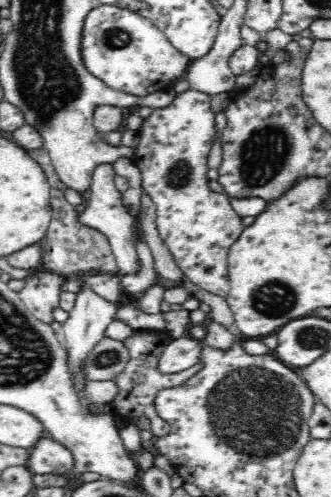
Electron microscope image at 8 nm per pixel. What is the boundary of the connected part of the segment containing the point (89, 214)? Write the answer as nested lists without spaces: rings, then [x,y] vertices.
[[[103,163],[95,167],[92,174],[91,194],[85,203],[85,210],[78,216],[78,223],[97,229],[107,236],[113,250],[118,270],[130,275],[139,270],[139,260],[135,249],[134,218],[129,215],[123,206],[121,193],[114,184],[115,168],[111,163]]]

